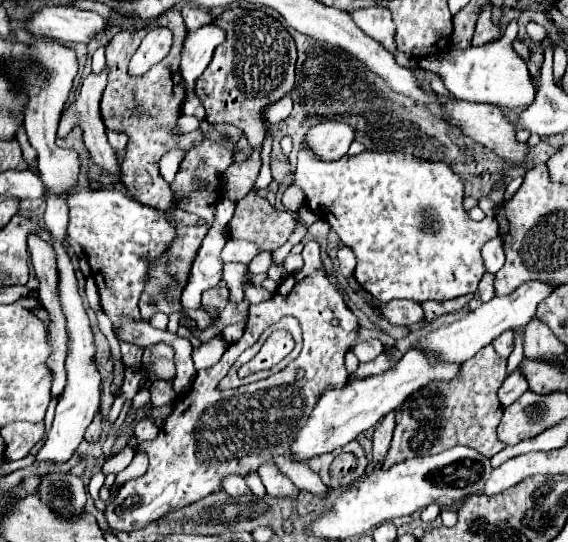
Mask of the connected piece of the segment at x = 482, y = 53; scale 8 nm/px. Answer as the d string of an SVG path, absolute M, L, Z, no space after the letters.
M510 20L504 35L492 44L484 46L470 46L466 50L448 48L440 56L426 56L420 60L420 68L434 72L442 78L444 86L450 90L450 94L458 100L468 102L488 102L498 106L530 106L534 102L534 84L528 74L526 62L514 52L512 41L518 35L518 20Z

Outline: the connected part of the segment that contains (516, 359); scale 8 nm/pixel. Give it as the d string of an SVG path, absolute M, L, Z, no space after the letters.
M513 329L514 332L514 349L507 360L507 370L513 372L522 359L524 358L523 338L518 329Z

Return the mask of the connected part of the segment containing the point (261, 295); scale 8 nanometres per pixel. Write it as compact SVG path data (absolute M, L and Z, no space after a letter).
M248 284L248 286L244 286L244 298L246 298L250 304L260 304L260 302L264 302L264 300L270 300L270 298L272 298L272 292L268 292L268 290L262 288L262 286Z

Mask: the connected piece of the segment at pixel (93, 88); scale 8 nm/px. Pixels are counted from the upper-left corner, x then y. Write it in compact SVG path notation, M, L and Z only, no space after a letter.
M106 70L104 74L100 76L94 76L90 74L84 84L82 84L82 90L80 90L80 96L74 104L70 104L60 117L60 124L58 124L57 137L64 138L72 128L74 124L78 122L80 128L84 130L84 144L92 156L92 160L102 168L102 170L110 170L114 174L120 174L120 168L118 168L118 162L116 162L116 154L114 150L110 148L108 140L106 140L106 128L104 128L104 122L102 122L102 116L100 116L100 108L98 108L98 102L100 102L100 96L104 92L104 86L106 86Z

